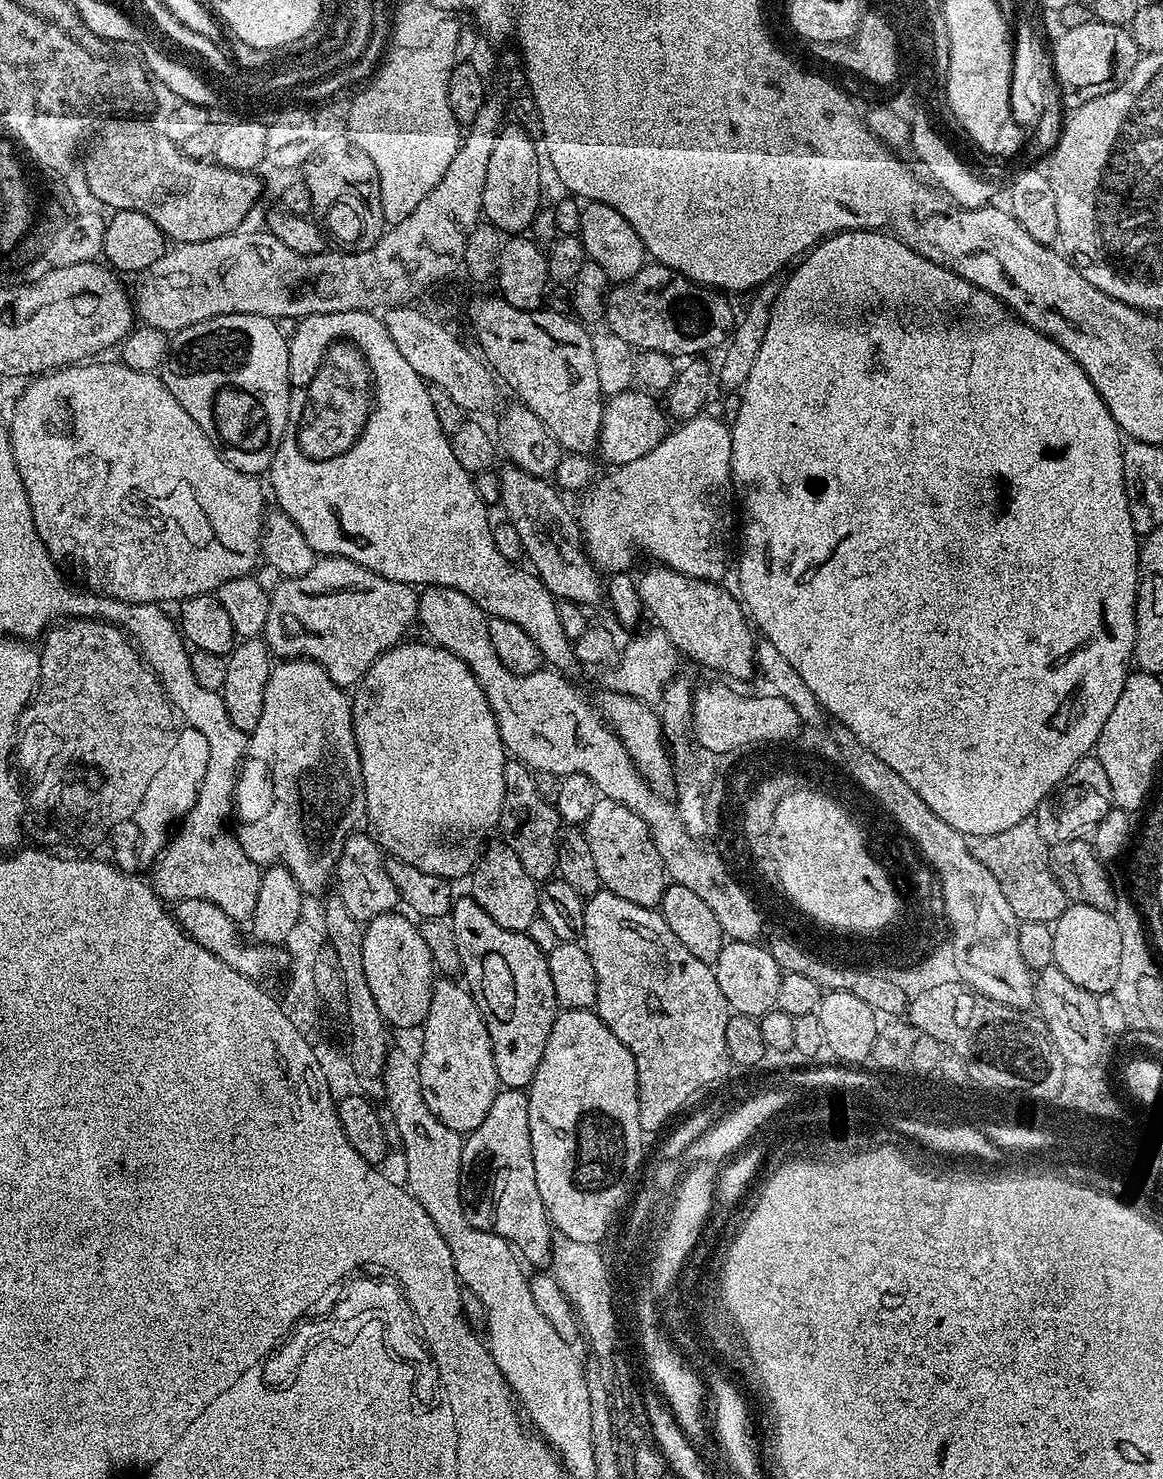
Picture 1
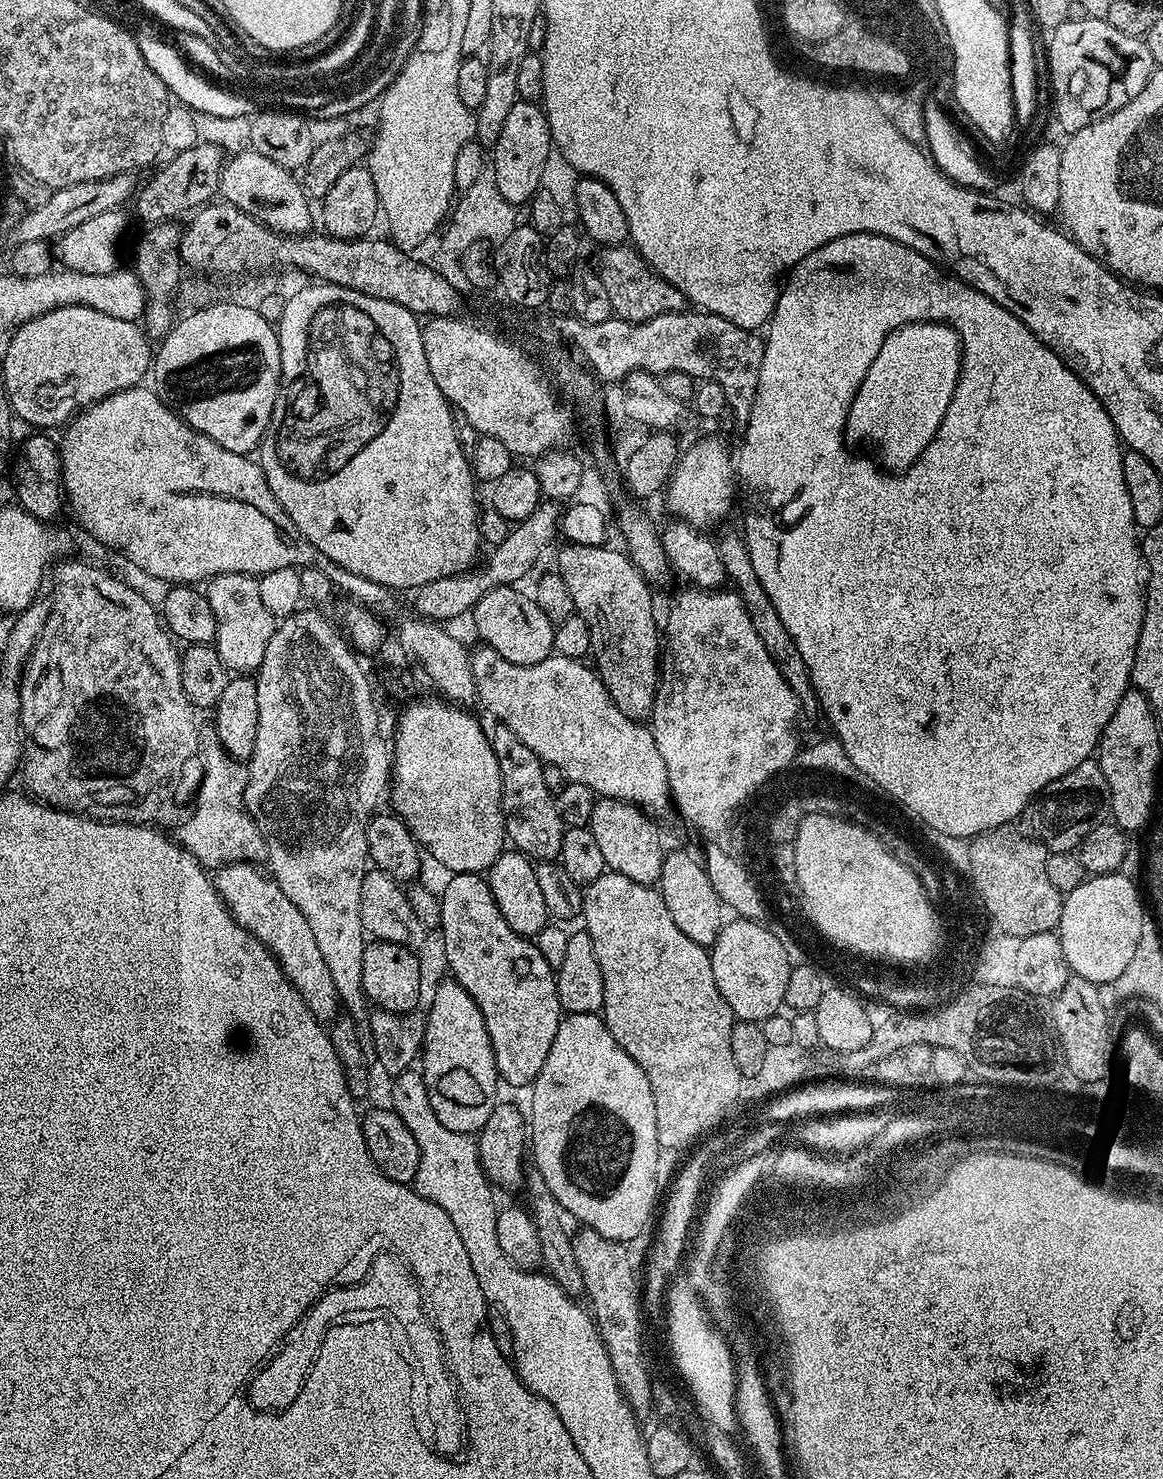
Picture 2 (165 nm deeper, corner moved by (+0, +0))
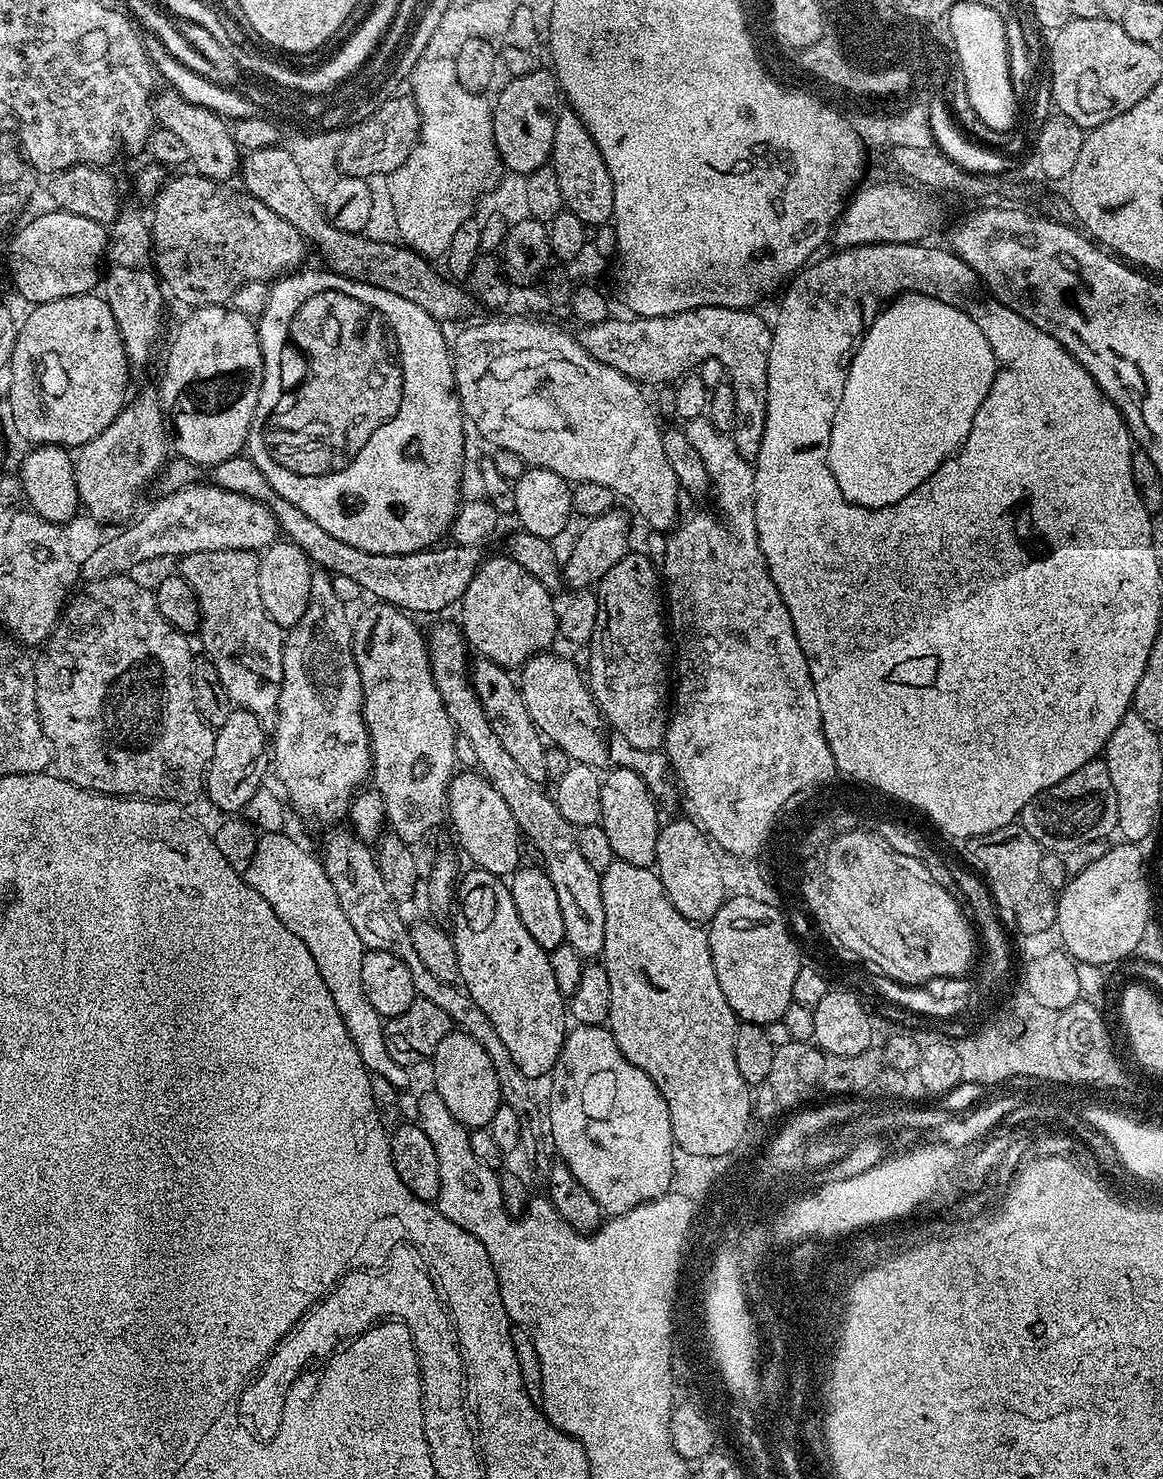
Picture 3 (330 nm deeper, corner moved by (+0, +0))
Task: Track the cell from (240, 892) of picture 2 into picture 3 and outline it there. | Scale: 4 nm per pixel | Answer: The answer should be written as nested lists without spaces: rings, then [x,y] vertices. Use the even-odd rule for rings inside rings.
[[[287,831],[266,832],[259,837],[257,848],[242,873],[244,881],[259,892],[268,890],[264,892],[264,897],[282,922],[282,926],[286,926],[290,934],[306,942],[306,950],[310,950],[314,957],[314,966],[318,966],[318,974],[322,974],[322,982],[326,982],[326,990],[330,990],[330,998],[334,998],[334,1006],[338,1006],[338,1014],[342,1014],[342,1022],[346,1024],[346,1030],[369,1073],[378,1078],[386,1078],[386,1082],[390,1082],[390,1086],[397,1090],[404,1090],[408,1084],[409,1069],[403,1068],[398,1062],[394,1062],[394,1058],[390,1058],[390,1050],[386,1050],[384,1020],[378,1010],[370,1006],[370,998],[366,998],[366,990],[362,986],[362,958],[366,951],[362,938],[358,938],[354,926],[350,926],[346,914],[342,914],[342,906],[338,906],[338,894],[334,894],[334,886],[330,886],[330,878],[326,878],[323,864],[313,853],[311,856],[298,841],[291,840],[288,835]]]

